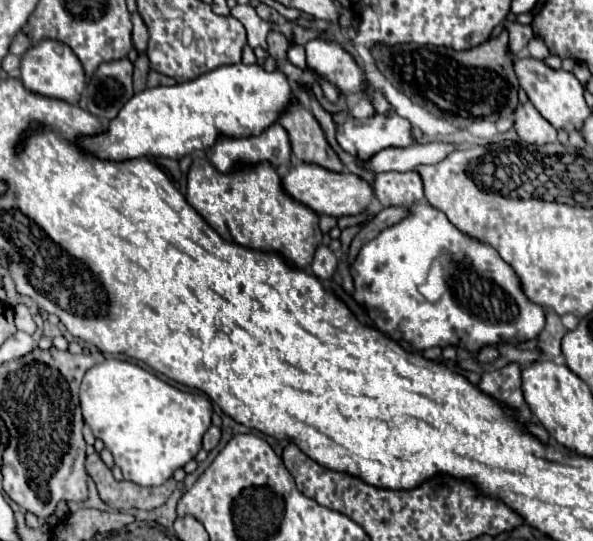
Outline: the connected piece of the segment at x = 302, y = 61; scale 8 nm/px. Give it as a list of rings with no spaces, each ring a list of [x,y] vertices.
[[[294,45],[287,50],[287,58],[290,62],[300,69],[307,69],[305,49],[301,45]]]

